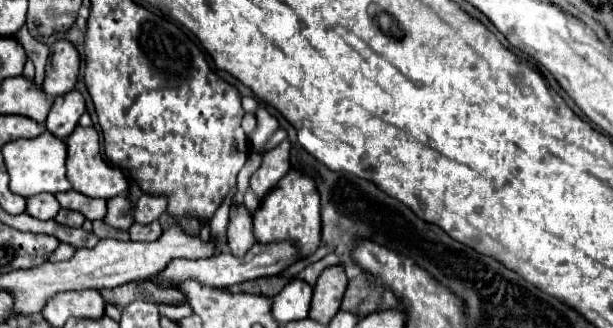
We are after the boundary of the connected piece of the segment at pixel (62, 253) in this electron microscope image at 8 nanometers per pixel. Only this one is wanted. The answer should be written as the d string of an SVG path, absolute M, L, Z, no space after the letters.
M59 244L59 248L49 256L49 262L61 262L61 260L69 260L73 256L75 248L69 248L69 244Z

